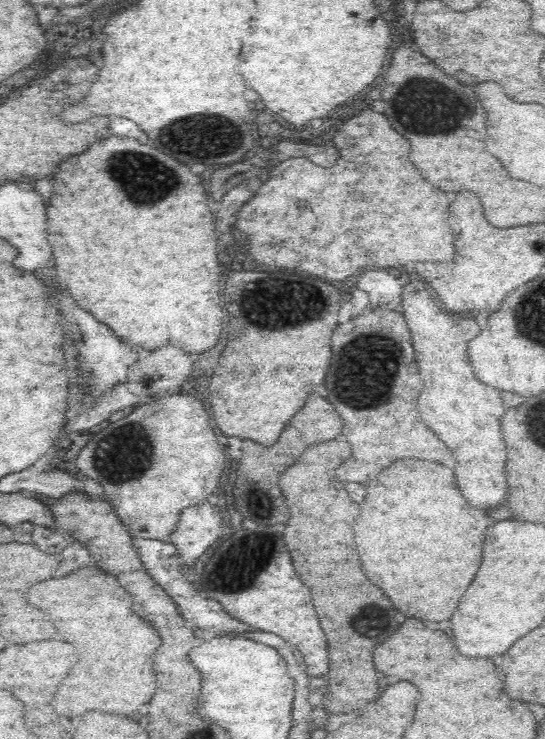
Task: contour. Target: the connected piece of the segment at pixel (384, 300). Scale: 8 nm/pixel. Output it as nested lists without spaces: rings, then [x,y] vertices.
[[[368,270],[362,274],[358,288],[369,296],[369,302],[390,310],[397,310],[401,306],[401,294],[404,279],[392,276],[382,270]]]

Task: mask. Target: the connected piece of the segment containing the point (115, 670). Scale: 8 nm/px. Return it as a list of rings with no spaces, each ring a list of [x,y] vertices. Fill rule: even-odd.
[[[80,568],[64,578],[50,578],[40,584],[34,584],[30,588],[30,604],[38,606],[42,612],[48,614],[48,618],[54,622],[58,634],[66,642],[82,642],[86,648],[80,662],[68,672],[64,682],[60,684],[56,696],[54,696],[54,708],[60,716],[80,716],[90,710],[102,710],[102,712],[118,712],[118,714],[130,714],[138,710],[140,704],[146,704],[152,700],[156,692],[156,676],[152,670],[152,654],[160,646],[160,636],[144,622],[140,616],[132,612],[132,596],[122,588],[113,574],[104,570],[90,570]]]

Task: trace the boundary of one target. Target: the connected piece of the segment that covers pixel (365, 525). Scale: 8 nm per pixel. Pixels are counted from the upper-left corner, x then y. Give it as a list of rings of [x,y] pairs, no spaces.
[[[406,458],[390,464],[380,472],[380,476],[366,484],[366,498],[360,504],[360,516],[354,530],[358,556],[364,564],[366,576],[388,594],[392,604],[404,616],[442,622],[454,614],[458,600],[480,568],[488,526],[490,520],[482,514],[482,510],[470,506],[456,488],[452,470],[438,462]]]

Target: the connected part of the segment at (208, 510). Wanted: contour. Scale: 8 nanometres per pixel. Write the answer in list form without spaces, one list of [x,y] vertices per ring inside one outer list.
[[[208,502],[182,512],[178,528],[168,540],[178,549],[183,567],[194,564],[218,540],[220,528],[222,516]]]

